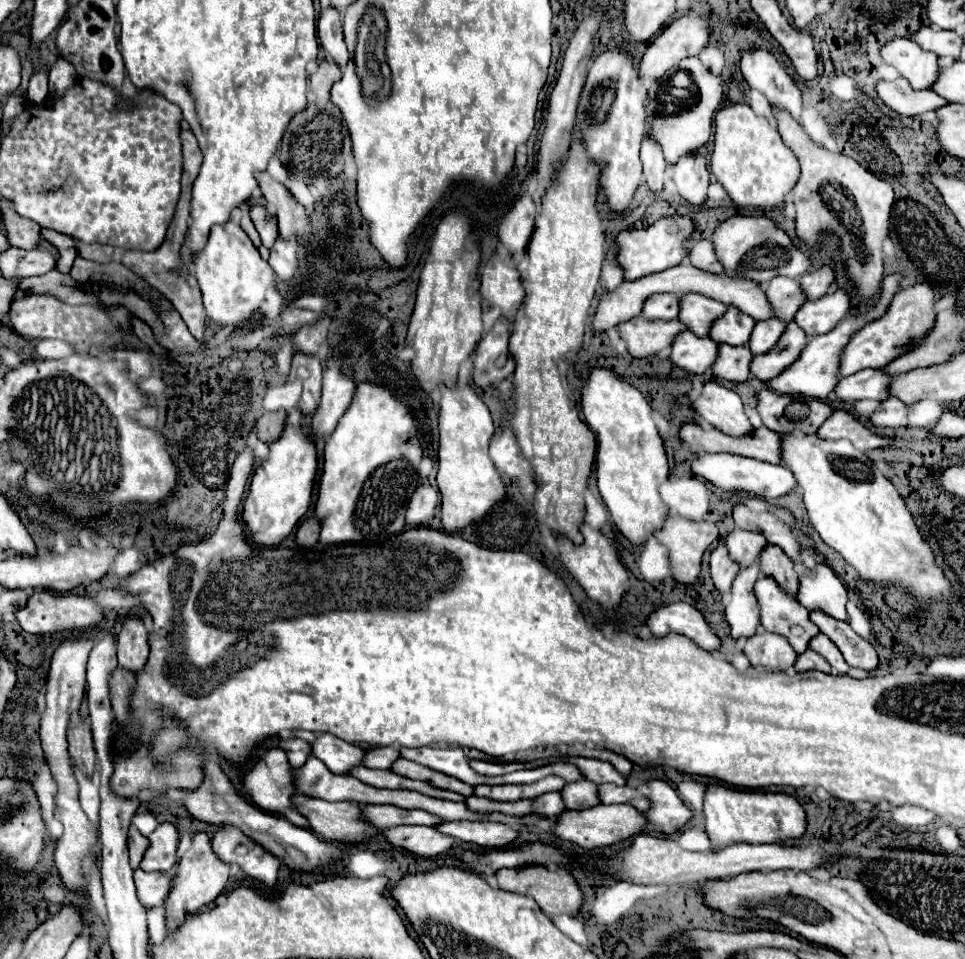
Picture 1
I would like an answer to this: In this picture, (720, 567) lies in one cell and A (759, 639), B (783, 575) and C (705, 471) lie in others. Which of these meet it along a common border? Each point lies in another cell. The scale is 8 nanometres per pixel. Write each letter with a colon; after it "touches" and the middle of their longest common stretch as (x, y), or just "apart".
A: apart
B: apart
C: apart

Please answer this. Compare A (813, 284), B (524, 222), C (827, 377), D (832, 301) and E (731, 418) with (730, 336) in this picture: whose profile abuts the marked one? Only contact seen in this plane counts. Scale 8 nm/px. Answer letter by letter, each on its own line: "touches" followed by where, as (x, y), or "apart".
A: apart
B: apart
C: apart
D: apart
E: apart

